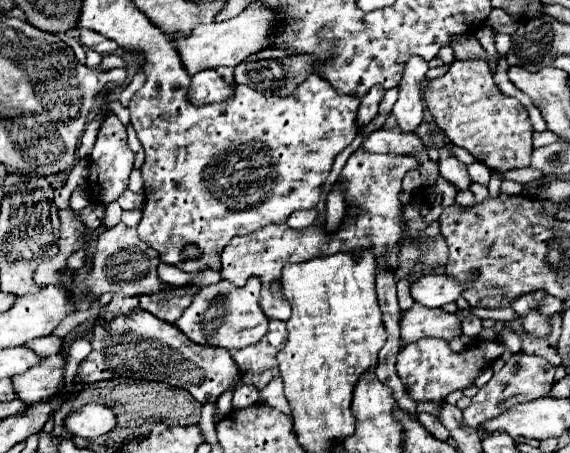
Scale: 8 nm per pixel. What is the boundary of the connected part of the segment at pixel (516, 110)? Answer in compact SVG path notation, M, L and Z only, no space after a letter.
M483 58L455 60L447 74L435 78L423 90L429 112L445 130L455 146L469 150L485 166L507 172L513 168L527 168L533 152L531 122L527 110L513 96L505 96L493 82L493 74Z

